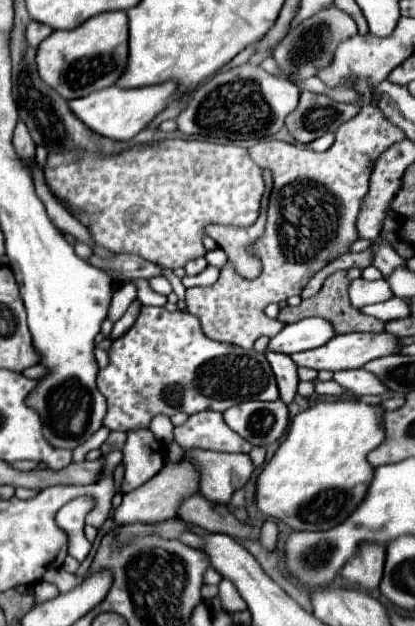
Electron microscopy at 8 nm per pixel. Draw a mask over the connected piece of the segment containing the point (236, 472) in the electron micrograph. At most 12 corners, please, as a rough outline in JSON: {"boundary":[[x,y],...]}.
{"boundary":[[186,452],[200,468],[200,494],[228,506],[252,476],[248,454]]}

